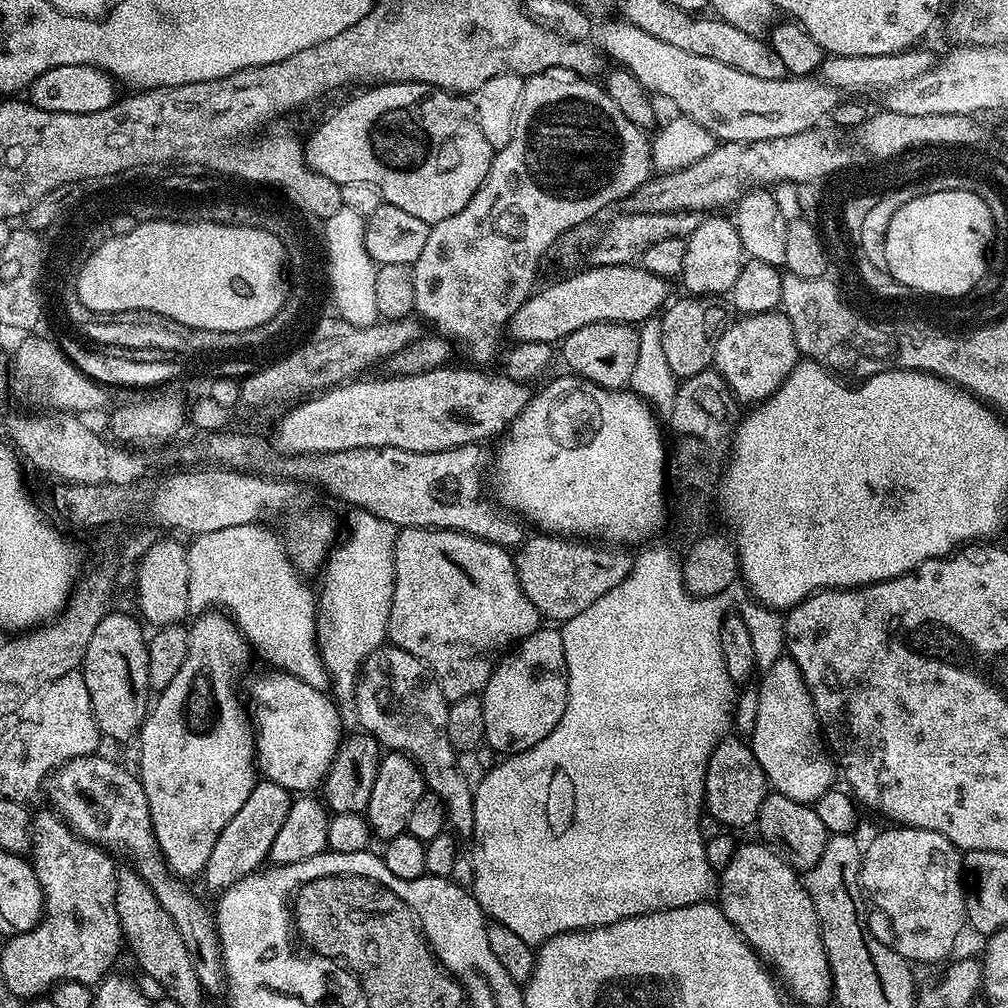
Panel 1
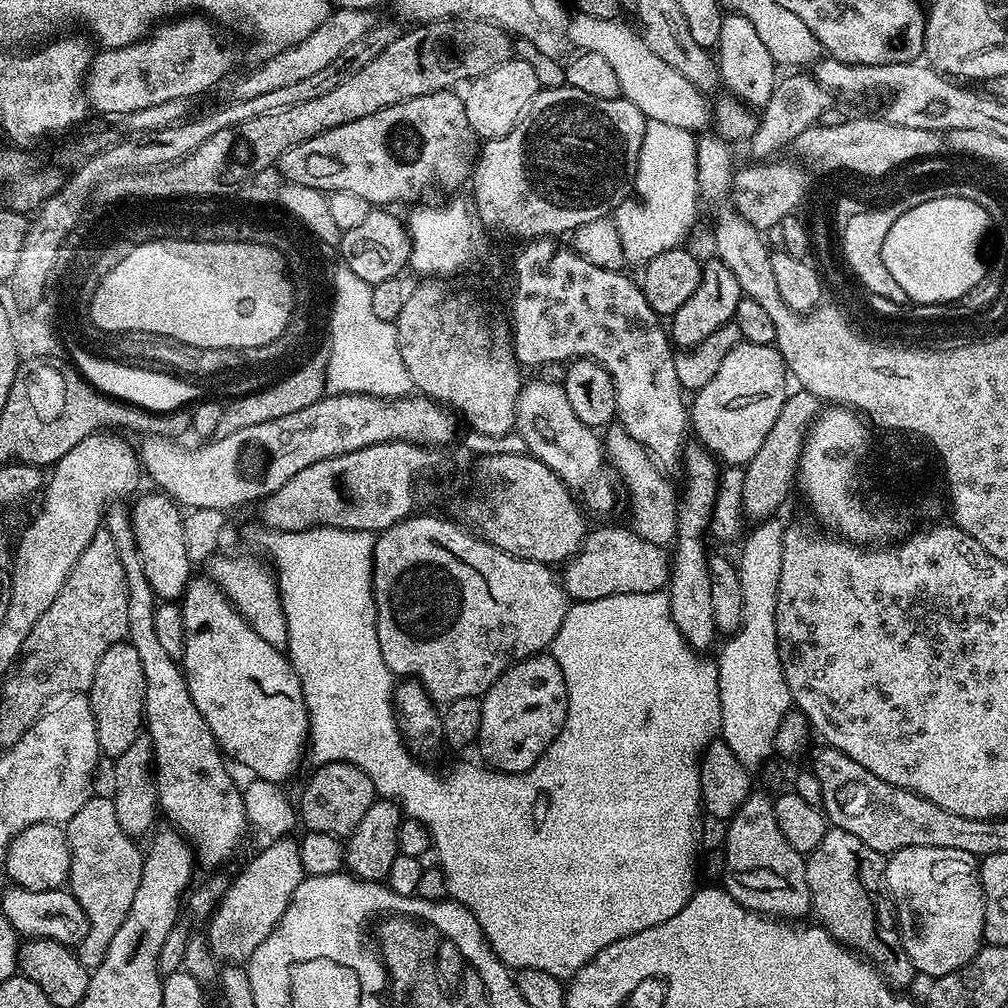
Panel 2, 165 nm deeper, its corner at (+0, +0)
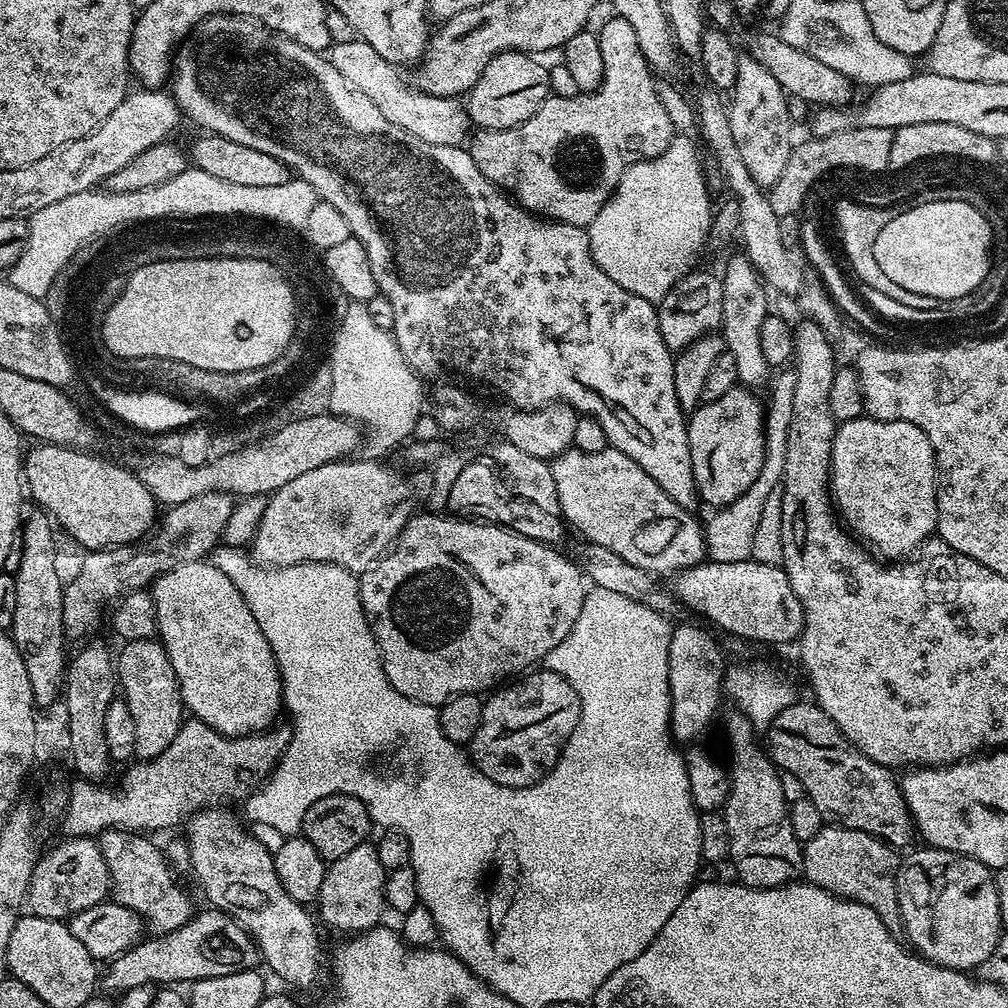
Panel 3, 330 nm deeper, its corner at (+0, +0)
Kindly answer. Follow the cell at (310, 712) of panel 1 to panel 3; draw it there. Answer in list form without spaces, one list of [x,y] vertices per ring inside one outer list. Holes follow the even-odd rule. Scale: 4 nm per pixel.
[[[203,559],[174,566],[151,584],[150,591],[156,607],[158,639],[174,666],[185,709],[224,736],[250,736],[273,727],[284,708],[280,667],[276,665],[270,642],[266,642],[266,634],[262,634],[258,622],[254,622],[254,614],[250,614],[250,606],[246,606],[246,598],[242,598],[238,586],[234,586],[222,570]]]

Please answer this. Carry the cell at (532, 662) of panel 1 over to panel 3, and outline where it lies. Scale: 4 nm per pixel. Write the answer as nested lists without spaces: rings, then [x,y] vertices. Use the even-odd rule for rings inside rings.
[[[540,670],[497,687],[484,700],[482,722],[472,739],[470,755],[472,763],[490,782],[511,788],[537,784],[556,765],[564,743],[578,726],[580,699],[574,686],[551,670],[536,671]]]

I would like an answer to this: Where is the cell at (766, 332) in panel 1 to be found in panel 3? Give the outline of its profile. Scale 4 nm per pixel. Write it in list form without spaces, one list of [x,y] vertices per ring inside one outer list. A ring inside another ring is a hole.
[[[731,388],[722,398],[701,403],[687,417],[690,462],[694,462],[694,478],[699,499],[722,509],[742,497],[758,477],[764,458],[765,401],[760,401],[751,388]]]

